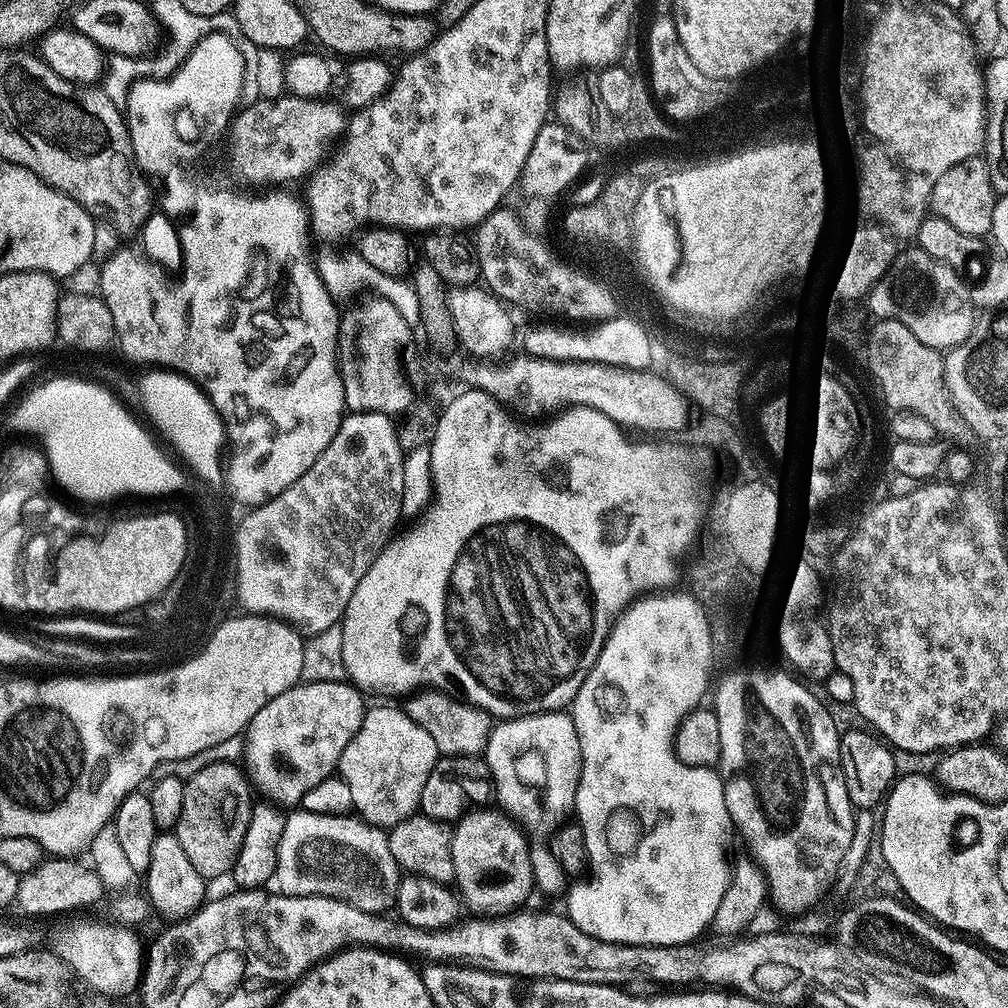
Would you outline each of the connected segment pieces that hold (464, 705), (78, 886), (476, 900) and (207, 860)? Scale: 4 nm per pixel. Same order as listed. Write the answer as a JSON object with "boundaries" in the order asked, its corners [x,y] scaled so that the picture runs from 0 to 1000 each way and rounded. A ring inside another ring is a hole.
{"boundaries":[[[[418,685],[406,689],[399,701],[407,713],[415,716],[415,720],[419,720],[419,724],[431,732],[431,740],[437,750],[476,750],[488,727],[489,711],[477,702],[471,702],[456,692],[451,694],[452,692],[443,687]]],[[[45,851],[40,854],[38,860],[21,869],[18,887],[16,888],[15,900],[21,901],[28,909],[56,909],[61,907],[75,907],[78,901],[87,901],[90,897],[98,895],[105,889],[103,877],[97,871],[97,867],[86,856],[78,857],[75,851]]],[[[488,800],[473,802],[465,806],[463,810],[459,810],[458,813],[451,814],[450,820],[448,821],[448,850],[450,851],[450,867],[452,868],[450,881],[458,894],[459,900],[463,902],[463,904],[465,901],[465,903],[468,904],[465,906],[467,906],[469,910],[485,911],[490,909],[506,909],[509,905],[519,902],[521,898],[523,898],[520,896],[523,895],[524,888],[526,888],[527,885],[530,885],[530,870],[528,867],[528,845],[526,844],[526,840],[524,841],[524,836],[526,836],[526,833],[525,830],[522,828],[520,822],[517,821],[516,818],[513,817],[512,814],[504,809],[503,806],[499,804],[493,804],[491,801]]],[[[212,756],[187,771],[183,783],[185,792],[181,800],[181,812],[175,816],[173,827],[181,835],[181,844],[188,851],[192,863],[203,871],[225,870],[229,866],[244,821],[248,819],[252,801],[252,782],[243,763],[234,756]]]]}

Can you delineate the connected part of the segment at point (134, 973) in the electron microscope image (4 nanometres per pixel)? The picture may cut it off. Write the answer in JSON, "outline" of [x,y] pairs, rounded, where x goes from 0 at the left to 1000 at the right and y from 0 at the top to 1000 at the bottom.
{"outline":[[[63,911],[48,925],[47,939],[57,948],[69,958],[69,962],[75,967],[82,979],[98,984],[99,987],[108,990],[115,988],[127,988],[136,983],[141,975],[141,965],[145,957],[145,940],[134,929],[130,920],[124,919],[118,915],[106,917],[103,913],[75,913],[79,911]]]}

